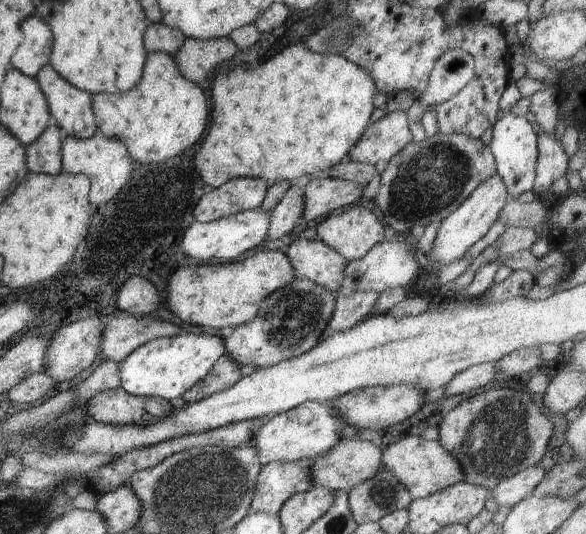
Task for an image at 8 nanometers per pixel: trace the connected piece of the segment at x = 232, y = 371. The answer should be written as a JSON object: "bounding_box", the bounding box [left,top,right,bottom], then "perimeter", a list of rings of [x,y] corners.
{"bounding_box":[182,354,241,404],"perimeter":[[[224,354],[214,363],[210,373],[186,391],[182,398],[187,404],[200,401],[213,393],[232,387],[241,377],[240,366],[228,354]]]}

